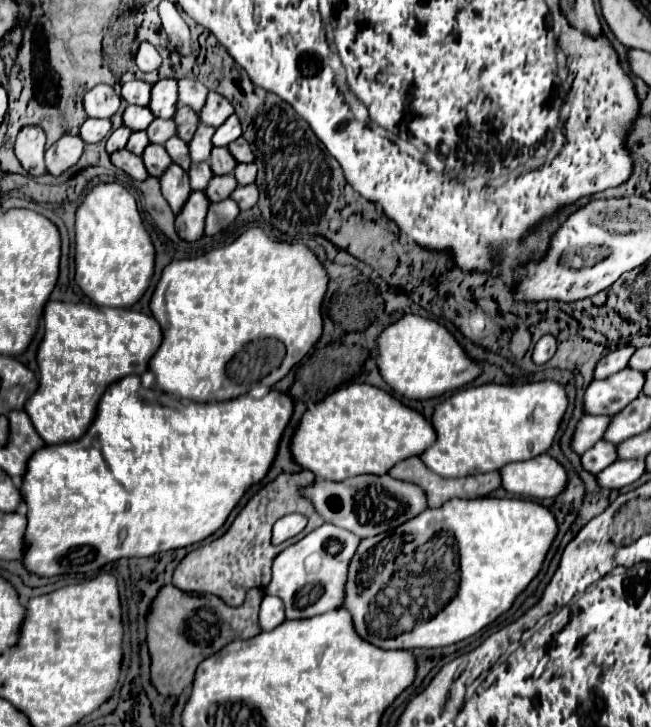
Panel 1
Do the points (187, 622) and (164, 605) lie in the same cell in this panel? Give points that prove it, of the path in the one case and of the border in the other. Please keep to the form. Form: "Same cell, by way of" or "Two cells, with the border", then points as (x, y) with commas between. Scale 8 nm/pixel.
Same cell, by way of (174, 619)

